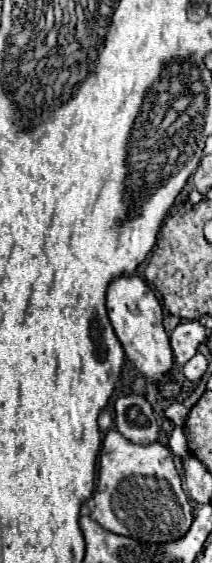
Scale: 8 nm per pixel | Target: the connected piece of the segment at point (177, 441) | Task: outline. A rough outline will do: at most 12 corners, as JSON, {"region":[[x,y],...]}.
{"region":[[175,428],[169,448],[179,460],[189,456],[183,428]]}

